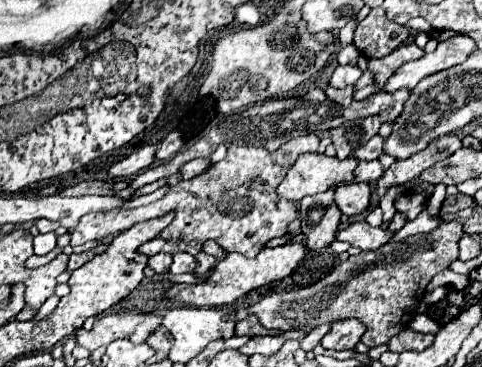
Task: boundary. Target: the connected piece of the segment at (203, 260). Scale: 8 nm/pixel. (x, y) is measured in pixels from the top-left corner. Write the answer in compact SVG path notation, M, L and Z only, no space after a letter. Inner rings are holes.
M199 252L195 258L197 258L197 270L195 270L197 276L207 274L207 272L215 266L215 262L217 262L213 256L209 256L209 254L205 254L205 252Z

